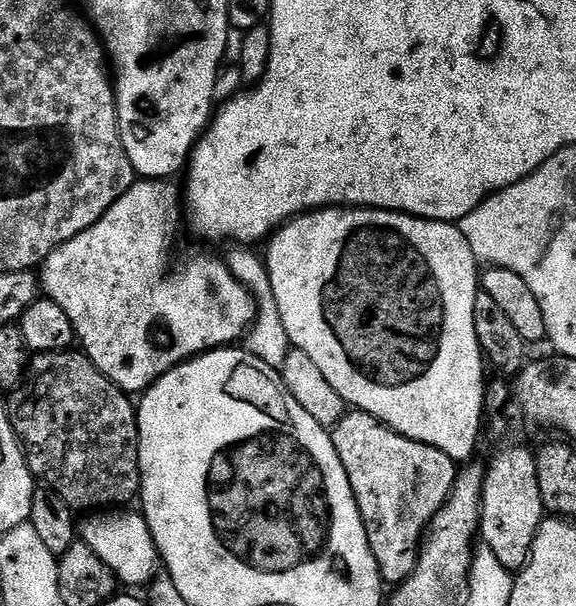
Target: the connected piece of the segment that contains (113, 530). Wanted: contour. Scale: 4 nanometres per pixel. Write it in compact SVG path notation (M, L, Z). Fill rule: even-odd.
M117 507L112 511L97 511L79 525L79 537L107 563L107 567L117 577L122 586L148 586L159 573L159 554L157 544L149 530L144 516L140 512L128 513L125 507Z

